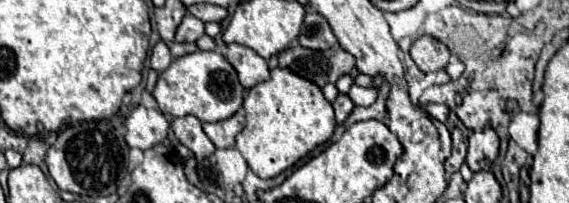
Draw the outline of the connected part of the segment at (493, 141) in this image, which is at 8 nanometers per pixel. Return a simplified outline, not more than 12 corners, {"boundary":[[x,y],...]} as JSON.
{"boundary":[[494,129],[474,131],[468,139],[468,167],[486,169],[498,157]]}

